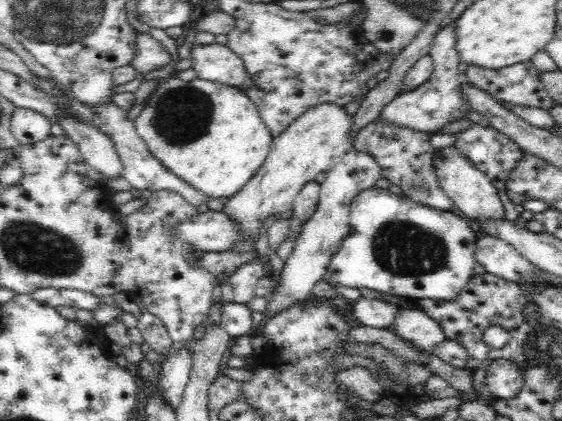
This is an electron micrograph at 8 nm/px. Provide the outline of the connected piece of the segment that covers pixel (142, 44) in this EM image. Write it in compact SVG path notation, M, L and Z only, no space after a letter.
M136 31L136 56L130 64L136 69L136 74L154 69L166 73L173 64L170 53L154 37Z

